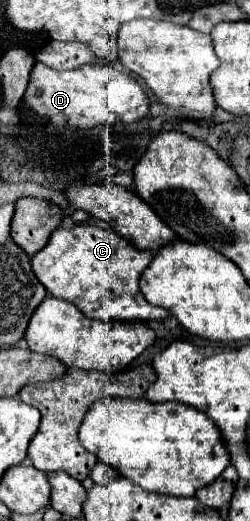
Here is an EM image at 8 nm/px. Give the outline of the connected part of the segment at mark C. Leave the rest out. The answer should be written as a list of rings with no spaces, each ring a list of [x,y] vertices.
[[[75,224],[73,228],[57,228],[47,246],[31,258],[31,266],[51,296],[73,302],[89,318],[151,322],[171,316],[165,308],[149,304],[139,292],[141,270],[145,270],[151,260],[153,254],[149,250],[137,250],[113,230]]]

